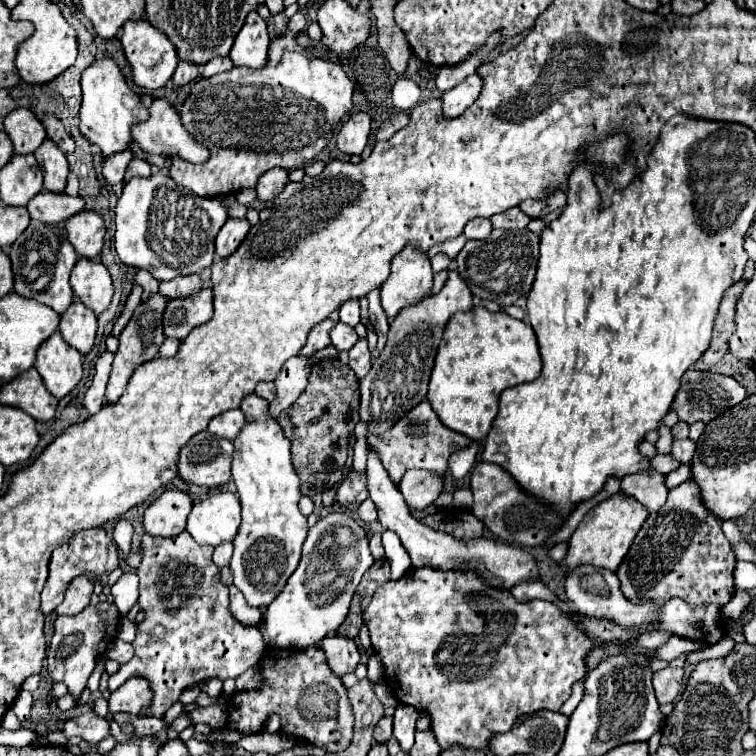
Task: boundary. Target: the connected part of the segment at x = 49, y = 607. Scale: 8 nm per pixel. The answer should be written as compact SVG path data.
M95 527L95 529L85 529L85 531L79 531L77 535L73 535L65 545L57 547L51 555L51 561L49 561L49 577L47 577L47 583L45 583L45 589L41 591L41 611L45 615L49 615L61 601L63 601L63 595L65 595L65 589L67 585L71 583L73 577L77 575L89 575L89 573L95 573L101 581L101 575L103 573L111 573L113 569L119 567L119 553L117 553L117 547L113 543L113 539L107 537L107 533L101 529L101 527Z

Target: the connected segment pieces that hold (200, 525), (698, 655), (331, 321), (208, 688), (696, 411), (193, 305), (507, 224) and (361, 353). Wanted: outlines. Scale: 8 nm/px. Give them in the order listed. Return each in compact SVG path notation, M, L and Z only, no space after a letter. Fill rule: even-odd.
M211 491L205 499L197 501L187 517L185 531L199 545L221 545L231 541L239 529L239 499L235 493Z
M723 637L717 644L708 646L707 648L691 653L687 659L715 659L727 656L735 646L736 642L729 638Z
M333 311L333 315L329 315L329 319L317 323L317 327L313 327L313 331L309 331L309 337L307 337L307 343L305 347L299 351L299 357L309 357L313 353L317 353L319 349L327 347L331 343L329 339L329 331L339 323L337 319L337 311Z
M211 678L200 683L202 692L207 693L212 698L217 698L222 695L223 682L217 678Z
M689 369L683 379L681 379L681 387L677 391L677 397L673 401L673 411L677 411L679 419L685 423L709 423L713 421L717 415L721 415L723 411L727 411L729 407L741 403L747 397L747 391L733 379L733 377L725 377L725 375L717 375L711 371L695 371Z
M203 289L189 299L169 301L163 311L163 333L165 337L175 337L183 341L191 333L191 329L207 323L211 315L213 315L211 289Z
M511 207L491 217L491 223L495 229L525 229L529 221L531 219L519 207Z
M359 339L353 349L349 349L349 367L355 371L357 379L363 379L371 369L371 353L367 349L367 341Z

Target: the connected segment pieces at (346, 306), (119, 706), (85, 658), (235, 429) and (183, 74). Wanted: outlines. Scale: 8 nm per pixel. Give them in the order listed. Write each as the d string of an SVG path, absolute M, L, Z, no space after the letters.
M351 299L349 303L343 303L339 307L339 319L341 319L341 323L355 327L359 323L359 301Z
M127 679L117 691L109 697L109 711L115 713L131 713L137 715L141 707L149 705L149 685L145 679Z
M99 603L95 607L87 605L85 611L81 611L75 617L61 615L55 619L55 633L53 633L51 645L47 647L47 673L53 681L65 683L73 699L79 699L97 663L97 657L115 639L117 623L119 623L119 611L113 603Z
M233 409L233 411L227 411L227 413L221 413L221 415L213 417L211 423L209 423L209 431L213 435L219 435L223 439L233 441L239 435L239 431L243 429L243 425L245 425L243 411L241 409Z
M179 63L175 75L173 75L173 87L181 89L187 83L191 83L193 79L199 77L199 67L193 67L191 63Z

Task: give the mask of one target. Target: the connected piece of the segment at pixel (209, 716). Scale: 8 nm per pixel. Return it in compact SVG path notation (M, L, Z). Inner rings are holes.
M213 703L209 707L197 707L195 713L191 713L191 719L193 723L207 723L211 729L221 729L225 727L225 703Z

